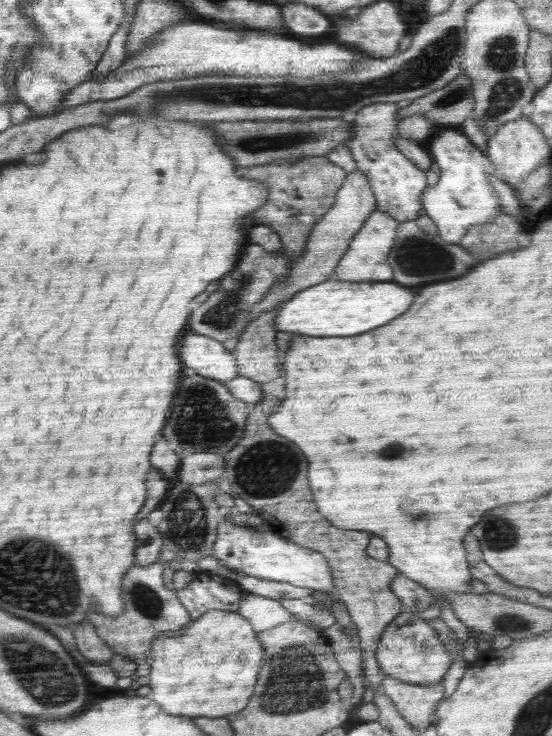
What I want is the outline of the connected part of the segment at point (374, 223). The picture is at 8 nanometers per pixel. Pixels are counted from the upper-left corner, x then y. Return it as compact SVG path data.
M377 208L370 214L370 217L362 224L362 228L352 236L348 250L344 252L344 256L338 260L332 277L336 281L347 282L374 282L391 281L393 278L393 270L387 260L390 249L394 246L394 237L399 223Z

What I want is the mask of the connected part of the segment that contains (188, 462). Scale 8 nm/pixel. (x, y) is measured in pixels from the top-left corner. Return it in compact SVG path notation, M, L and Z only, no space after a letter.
M201 450L181 459L177 476L179 482L186 485L189 483L206 483L221 479L225 471L224 468L225 459L222 459L218 452Z

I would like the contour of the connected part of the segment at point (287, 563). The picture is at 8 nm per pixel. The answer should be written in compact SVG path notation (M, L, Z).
M223 518L217 526L217 537L211 555L228 570L244 576L290 583L326 593L334 592L330 564L324 555L320 551L302 547L273 531L264 532L254 527L236 525L230 519Z

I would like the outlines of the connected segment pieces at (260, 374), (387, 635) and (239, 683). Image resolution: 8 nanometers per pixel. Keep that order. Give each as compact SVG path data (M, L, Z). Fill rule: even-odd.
M286 302L262 312L242 331L232 355L236 357L238 374L263 385L282 377L282 366L276 345L274 317Z
M402 612L388 624L380 638L375 660L385 676L410 684L435 686L442 683L453 656L438 637L437 630L412 612Z
M209 610L199 619L194 620L182 636L157 638L151 643L150 683L151 694L148 696L158 707L168 714L185 717L207 716L210 718L227 717L240 712L246 707L254 692L254 684L262 666L263 647L256 638L256 632L248 621L237 612Z

